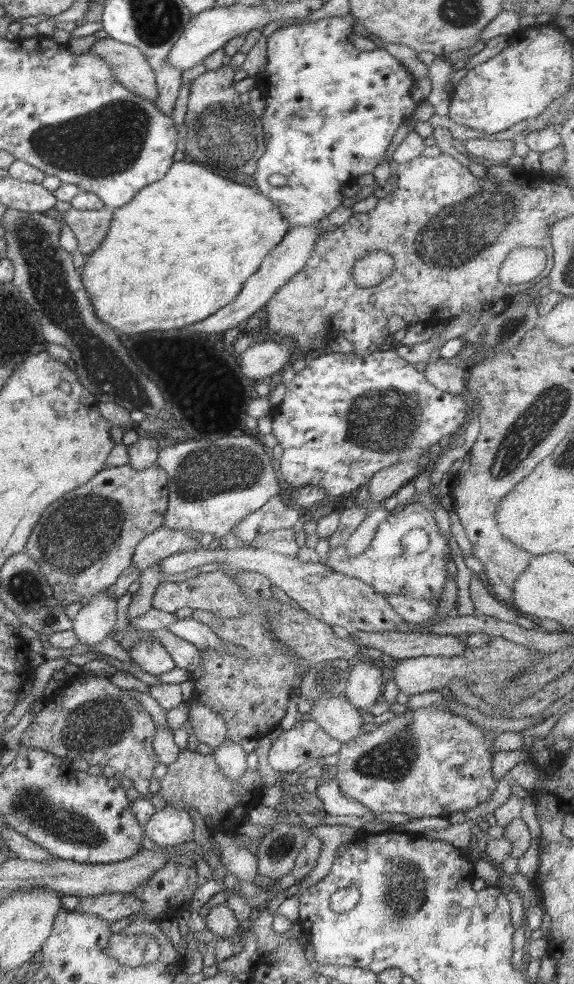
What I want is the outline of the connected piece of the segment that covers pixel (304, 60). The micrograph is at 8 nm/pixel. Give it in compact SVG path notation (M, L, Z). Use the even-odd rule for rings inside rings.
M348 13L346 16L331 16L321 18L320 20L304 21L294 25L285 25L274 31L267 38L267 63L265 70L256 74L255 88L260 90L266 101L264 114L258 120L262 122L262 130L270 136L265 151L259 156L255 164L255 172L253 180L256 186L266 194L268 198L280 209L281 215L290 227L311 225L313 222L328 217L328 215L342 204L344 195L340 191L342 185L352 183L357 176L366 173L372 173L374 168L384 160L384 154L388 146L392 142L392 136L401 124L405 124L407 120L414 114L417 108L410 95L410 89L415 84L415 77L400 63L398 59L393 57L386 49L376 48L371 52L362 51L356 48L350 39L352 32L359 30L356 19ZM272 174L282 174L288 178L288 183L283 187L274 187L268 183L268 177Z

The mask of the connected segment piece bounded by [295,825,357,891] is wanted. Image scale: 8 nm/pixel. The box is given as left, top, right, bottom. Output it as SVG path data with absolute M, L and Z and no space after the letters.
M321 825L310 829L310 834L316 836L321 841L320 856L318 864L309 872L306 878L301 879L297 885L297 890L304 890L318 883L326 877L338 856L338 848L341 844L352 840L352 836L357 833L357 829L348 826L326 826Z

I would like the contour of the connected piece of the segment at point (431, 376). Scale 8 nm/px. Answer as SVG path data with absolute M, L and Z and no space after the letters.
M438 358L432 364L428 364L423 374L438 390L454 395L466 393L464 376L467 375L467 369L450 364L447 359Z

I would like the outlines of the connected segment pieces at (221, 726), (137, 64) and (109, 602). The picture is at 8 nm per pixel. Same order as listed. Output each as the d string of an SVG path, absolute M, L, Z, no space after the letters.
M191 698L185 702L189 713L187 722L194 729L194 736L215 751L226 739L227 726L224 718L213 708L206 706L198 699Z
M112 37L98 39L92 44L89 52L103 58L111 68L116 82L156 104L160 96L157 87L158 74L150 66L143 52Z
M114 587L92 595L90 603L80 609L71 628L80 644L94 646L102 642L116 625L116 602Z

